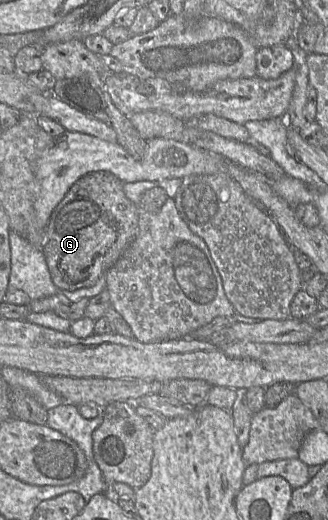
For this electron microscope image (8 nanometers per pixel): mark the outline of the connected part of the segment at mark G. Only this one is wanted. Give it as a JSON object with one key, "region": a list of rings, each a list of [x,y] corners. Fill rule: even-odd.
{"region":[[[91,172],[78,179],[51,213],[41,249],[59,291],[90,287],[105,276],[134,241],[138,213],[123,191],[123,182],[112,173]]]}

